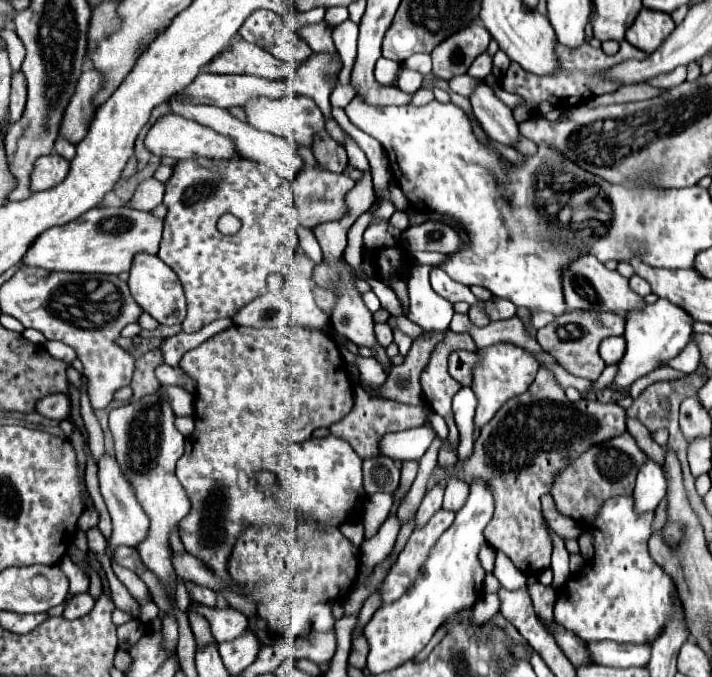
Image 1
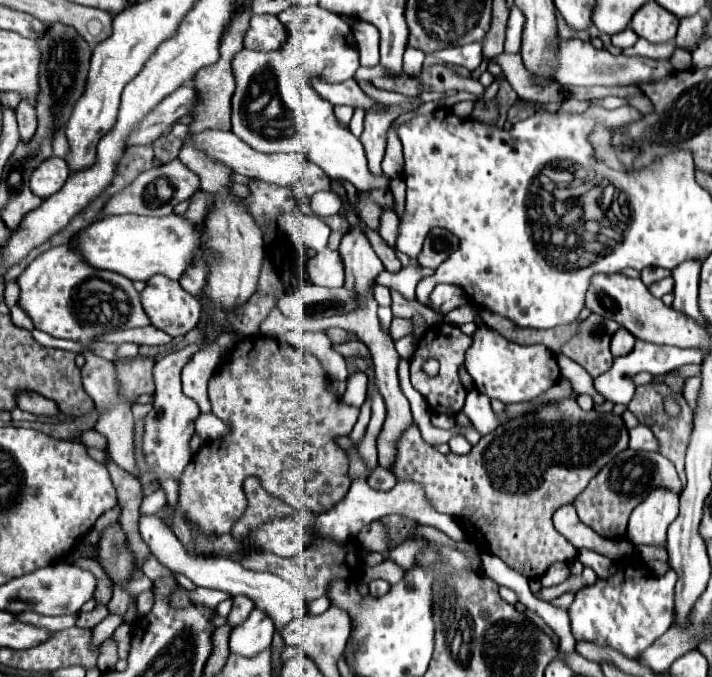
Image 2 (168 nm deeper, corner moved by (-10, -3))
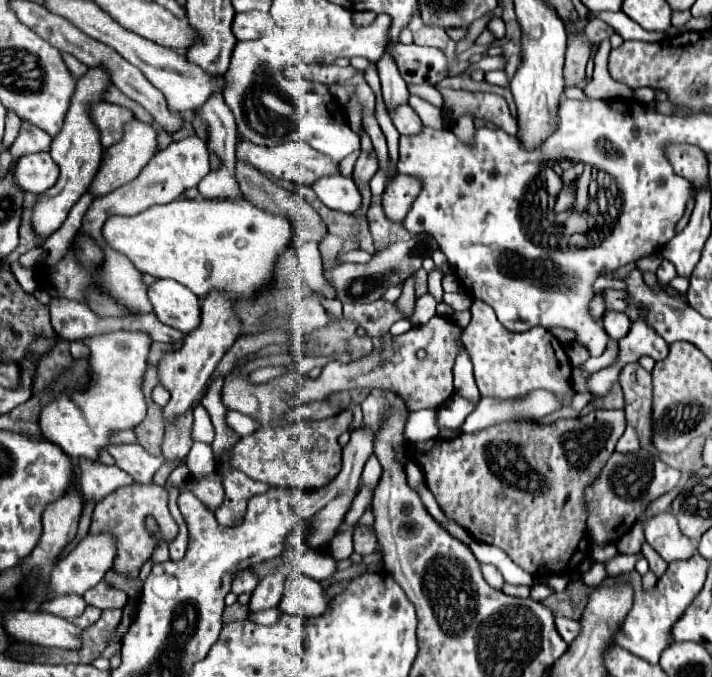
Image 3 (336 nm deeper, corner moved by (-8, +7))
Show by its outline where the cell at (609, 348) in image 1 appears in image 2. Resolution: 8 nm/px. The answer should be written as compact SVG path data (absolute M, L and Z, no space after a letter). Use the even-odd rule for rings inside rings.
M626 329L622 331L616 331L614 337L612 337L612 343L610 343L610 351L614 357L622 357L622 355L628 355L636 345L636 337L630 335Z

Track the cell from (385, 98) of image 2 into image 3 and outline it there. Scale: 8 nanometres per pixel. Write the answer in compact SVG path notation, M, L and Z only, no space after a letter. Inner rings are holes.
M410 95L410 101L408 105L420 115L422 123L426 127L432 127L432 129L444 129L444 117L442 117L442 111L436 109L434 105L430 105L428 101L416 97L416 95Z

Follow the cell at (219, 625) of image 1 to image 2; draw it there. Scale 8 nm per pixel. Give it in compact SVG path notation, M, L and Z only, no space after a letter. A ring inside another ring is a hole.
M244 595L234 597L234 605L232 605L232 611L230 611L228 619L226 619L226 625L238 627L240 623L244 623L244 619L248 619L252 609L254 609L254 603L248 597L244 597Z

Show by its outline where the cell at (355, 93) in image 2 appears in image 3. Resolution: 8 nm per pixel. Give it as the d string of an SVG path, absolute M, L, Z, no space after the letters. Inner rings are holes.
M400 105L398 109L394 109L390 113L390 117L392 117L396 129L400 131L400 135L416 135L424 127L420 117L416 115L416 111L410 105Z

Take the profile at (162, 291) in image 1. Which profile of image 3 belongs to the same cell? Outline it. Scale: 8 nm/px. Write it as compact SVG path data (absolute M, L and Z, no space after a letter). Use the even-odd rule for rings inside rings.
M158 279L150 285L148 297L154 305L156 317L162 323L182 333L190 333L200 325L200 299L188 287L172 279Z

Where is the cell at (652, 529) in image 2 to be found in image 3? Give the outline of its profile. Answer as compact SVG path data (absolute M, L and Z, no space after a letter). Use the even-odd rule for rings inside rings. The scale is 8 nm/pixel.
M664 511L662 515L648 519L644 525L646 541L664 561L690 559L696 553L696 545L684 537L676 525L676 519Z

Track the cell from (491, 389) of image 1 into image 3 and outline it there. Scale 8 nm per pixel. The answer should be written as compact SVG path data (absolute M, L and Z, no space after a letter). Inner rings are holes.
M474 301L470 307L472 321L462 333L462 341L474 363L474 377L482 397L520 399L536 389L546 389L558 397L570 395L572 365L564 345L544 327L528 329L524 333L508 331L498 319L494 309L484 301Z

